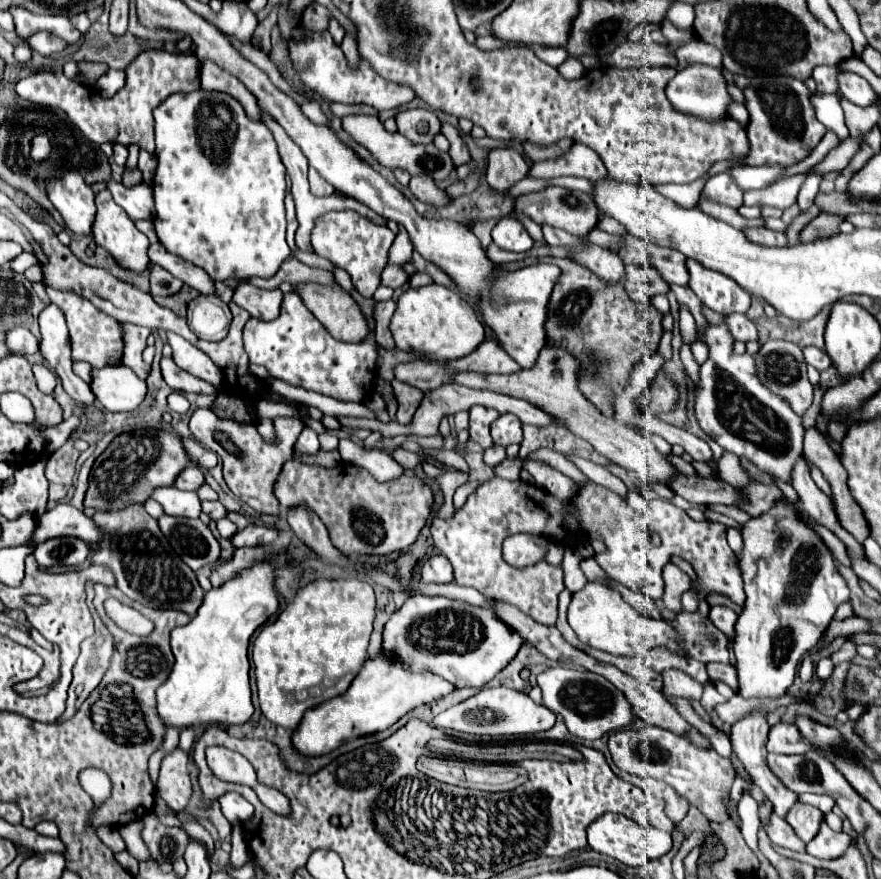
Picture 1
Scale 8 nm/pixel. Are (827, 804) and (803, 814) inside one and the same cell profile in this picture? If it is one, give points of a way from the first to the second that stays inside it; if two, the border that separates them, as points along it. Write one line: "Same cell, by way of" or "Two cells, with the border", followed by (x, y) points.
Two cells, with the border (798, 802), (806, 803), (807, 805), (817, 807), (818, 810), (821, 810), (825, 814)

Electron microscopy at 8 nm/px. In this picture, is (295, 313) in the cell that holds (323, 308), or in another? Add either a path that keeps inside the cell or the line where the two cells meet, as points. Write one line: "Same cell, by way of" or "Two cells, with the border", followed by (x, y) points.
Two cells, with the border (298, 291), (306, 308), (317, 317), (335, 339), (347, 343), (360, 343), (366, 341), (373, 334)

